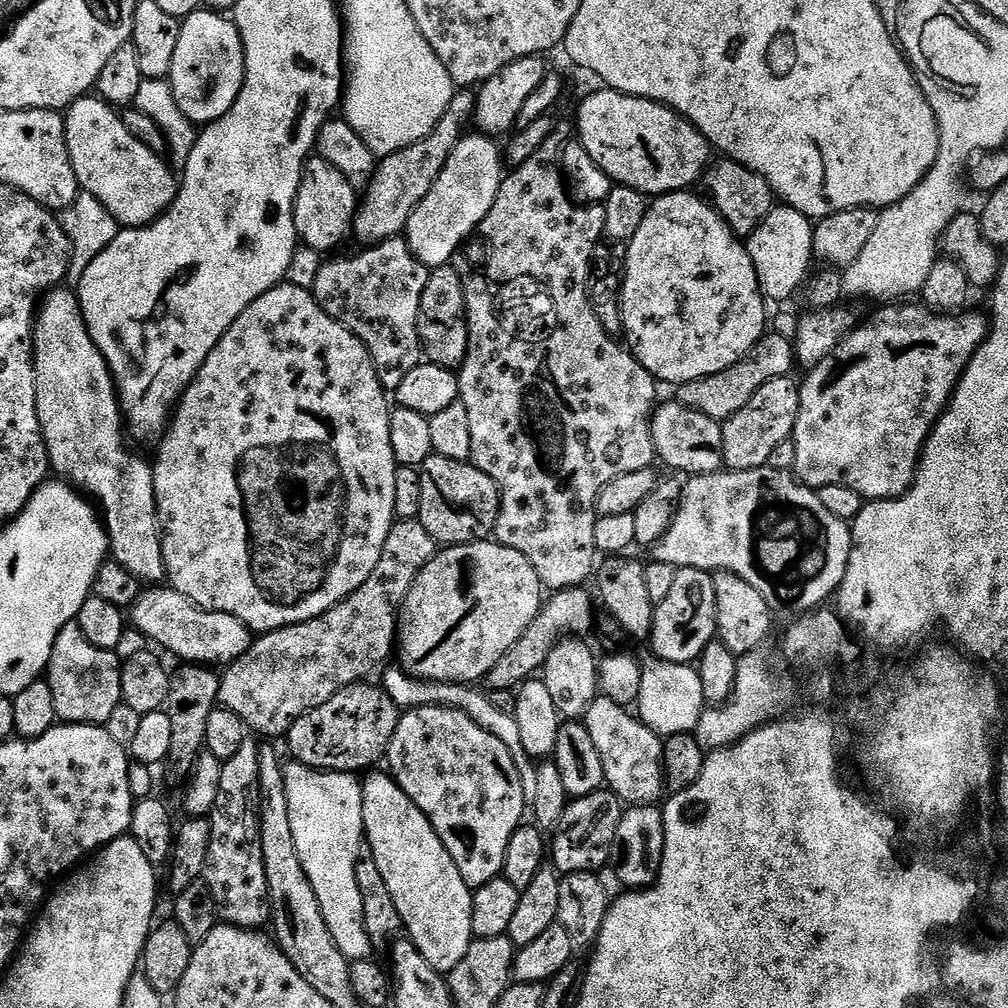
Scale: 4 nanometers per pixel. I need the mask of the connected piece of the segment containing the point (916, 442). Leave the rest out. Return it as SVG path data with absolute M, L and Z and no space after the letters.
M892 302L881 312L876 312L868 321L857 323L856 327L840 341L838 347L824 359L821 364L807 373L808 377L800 384L800 409L796 419L796 431L792 434L792 441L796 444L794 454L794 475L801 484L817 490L826 486L846 486L854 490L865 501L892 500L896 496L902 496L912 487L912 481L916 479L916 469L920 463L920 453L924 451L924 444L932 428L944 409L952 403L952 394L956 390L956 384L964 377L966 366L976 356L976 352L982 346L982 342L990 331L990 320L987 315L979 316L973 310L964 310L959 314L945 314L937 312L923 303L908 304L912 302Z

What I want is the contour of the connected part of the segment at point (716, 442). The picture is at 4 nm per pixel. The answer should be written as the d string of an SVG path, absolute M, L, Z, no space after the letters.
M672 398L669 404L663 404L655 409L652 416L652 441L657 457L680 472L688 472L689 477L721 471L725 467L724 429L721 421L680 403L676 398Z

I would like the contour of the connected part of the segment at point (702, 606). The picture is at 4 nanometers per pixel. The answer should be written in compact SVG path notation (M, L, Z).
M678 568L674 578L674 587L666 598L655 605L652 614L652 634L650 645L656 653L655 659L679 664L692 664L699 661L710 641L717 639L716 631L716 590L712 581L713 573L703 572L701 568Z

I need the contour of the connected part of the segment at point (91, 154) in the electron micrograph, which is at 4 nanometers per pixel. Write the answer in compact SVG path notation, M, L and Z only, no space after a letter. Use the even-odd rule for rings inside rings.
M89 94L69 104L64 116L66 144L74 174L87 195L98 198L117 225L145 228L168 211L178 191L178 176L168 169L169 161L150 150L124 124L124 117L104 100Z

